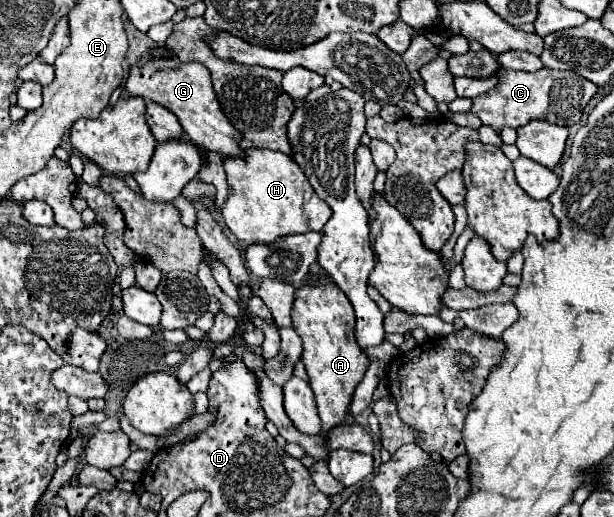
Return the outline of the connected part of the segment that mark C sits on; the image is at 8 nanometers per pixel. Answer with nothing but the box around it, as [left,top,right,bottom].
[472,67,598,131]

